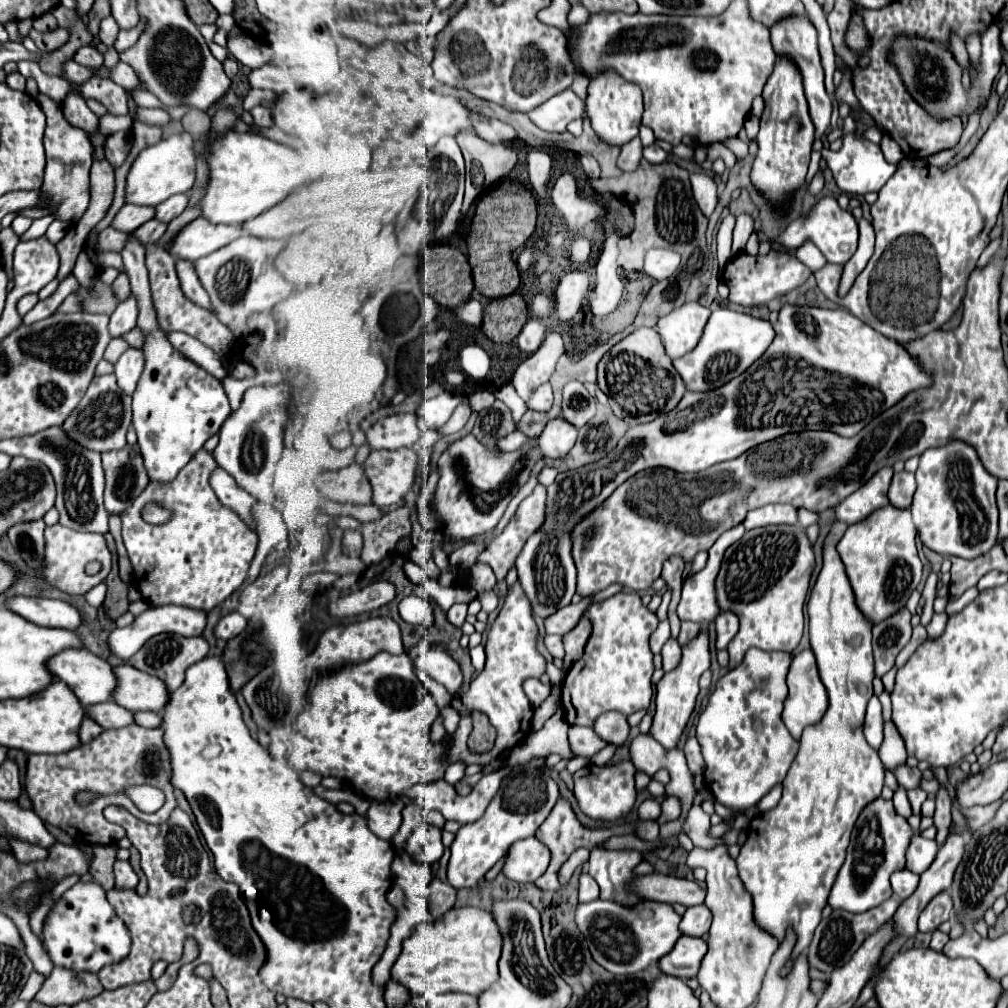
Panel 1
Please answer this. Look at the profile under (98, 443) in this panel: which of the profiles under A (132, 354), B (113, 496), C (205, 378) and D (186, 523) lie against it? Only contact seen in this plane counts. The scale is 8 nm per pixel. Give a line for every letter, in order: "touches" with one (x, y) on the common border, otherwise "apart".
A: touches (117, 387)
B: touches (114, 451)
C: touches (131, 411)
D: apart

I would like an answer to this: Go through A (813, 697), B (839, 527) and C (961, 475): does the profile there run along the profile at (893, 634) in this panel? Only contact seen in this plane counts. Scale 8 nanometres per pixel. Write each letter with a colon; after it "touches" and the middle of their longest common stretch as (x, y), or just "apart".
A: apart
B: touches (872, 651)
C: apart

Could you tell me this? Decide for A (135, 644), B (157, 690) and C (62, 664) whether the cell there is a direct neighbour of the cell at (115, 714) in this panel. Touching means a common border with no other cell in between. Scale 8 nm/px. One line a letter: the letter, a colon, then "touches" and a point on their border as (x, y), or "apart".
A: apart
B: touches (121, 706)
C: touches (98, 702)

